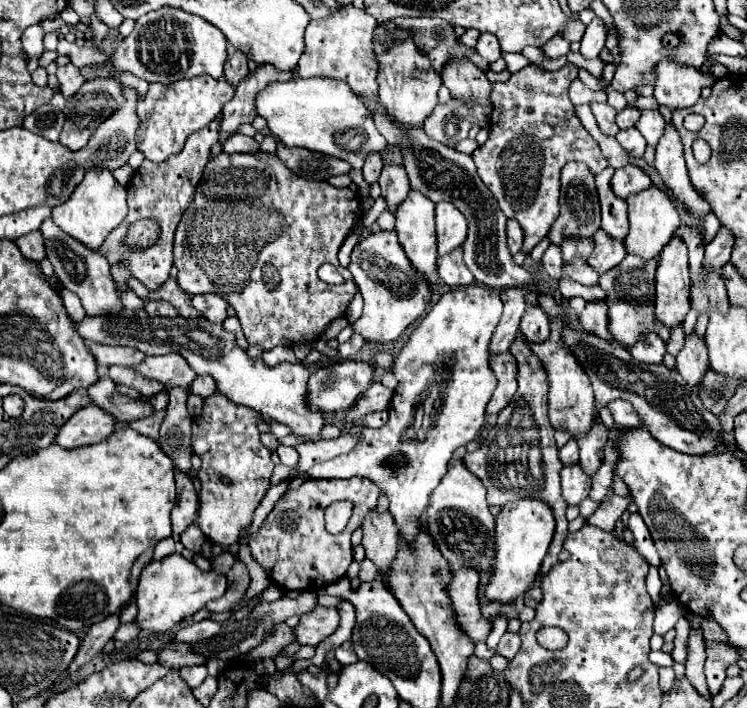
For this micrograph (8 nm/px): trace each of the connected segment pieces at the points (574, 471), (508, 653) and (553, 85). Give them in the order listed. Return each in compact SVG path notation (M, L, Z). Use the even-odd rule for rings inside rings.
M579 464L563 466L561 484L563 484L563 498L567 500L569 506L581 504L581 500L585 500L591 490L591 478L589 478L589 474L583 472L583 468Z
M505 632L499 646L497 646L499 654L505 656L507 660L511 660L519 652L519 648L521 648L521 636L517 632Z
M569 62L557 72L527 66L521 72L511 74L507 82L491 84L493 114L489 138L473 152L473 162L485 186L495 194L501 212L521 224L525 232L523 252L527 254L547 236L553 220L557 220L561 168L571 160L589 162L593 174L599 174L609 166L599 144L575 116L569 100L567 90L573 78L577 78L577 70L579 68Z

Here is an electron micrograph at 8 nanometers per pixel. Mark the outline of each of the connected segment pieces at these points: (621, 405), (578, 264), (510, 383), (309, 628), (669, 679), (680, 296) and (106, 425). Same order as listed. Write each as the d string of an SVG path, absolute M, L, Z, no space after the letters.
M613 400L607 404L607 408L611 410L617 428L635 428L643 424L639 414L633 410L633 406L627 400Z
M575 256L571 262L563 264L563 274L569 274L569 278L573 278L579 284L597 284L599 282L599 274L579 256Z
M511 352L493 354L491 368L499 384L487 404L487 414L499 414L511 402L513 394L517 392L517 360Z
M315 606L309 614L301 616L299 624L293 628L295 640L299 644L309 644L309 646L319 646L321 640L331 636L339 626L339 612L337 608L329 606Z
M661 668L659 670L659 686L663 688L663 692L667 692L675 682L675 672L673 668Z
M673 238L659 258L655 276L655 318L671 330L681 326L691 310L687 248L681 240Z
M91 404L87 408L77 410L59 430L55 442L61 448L79 448L97 444L111 436L115 428L113 416L103 412L99 406Z

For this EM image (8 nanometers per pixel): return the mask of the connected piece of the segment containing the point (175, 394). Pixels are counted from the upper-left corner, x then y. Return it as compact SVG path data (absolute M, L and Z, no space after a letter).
M175 386L169 392L169 406L167 406L167 418L161 424L161 438L159 446L165 450L173 464L181 468L181 472L191 470L191 416L187 412L187 396L189 390Z

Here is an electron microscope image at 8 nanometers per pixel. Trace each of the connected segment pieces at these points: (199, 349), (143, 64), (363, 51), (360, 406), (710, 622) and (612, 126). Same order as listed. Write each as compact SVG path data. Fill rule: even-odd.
M121 308L119 314L85 316L81 322L75 322L75 330L87 342L129 346L147 356L175 352L183 356L197 374L213 376L217 392L227 396L231 402L247 406L255 412L261 412L263 416L277 420L279 424L285 424L291 434L299 436L303 442L321 440L319 436L325 426L325 418L319 410L311 410L307 404L307 380L313 370L291 362L267 366L261 358L251 358L245 348L237 344L237 336L227 332L223 324L215 324L205 318L161 318L149 316L145 310L133 312L129 308Z
M161 8L155 12L147 12L137 20L133 32L123 38L109 60L95 70L95 78L111 78L111 68L159 84L171 84L199 74L221 78L225 60L227 38L219 28L215 28L207 20L201 20L199 16L181 12L179 8Z
M353 4L343 6L339 12L321 20L311 20L305 30L305 52L299 60L297 74L301 78L329 76L335 80L343 80L353 92L377 98L377 64L373 64L371 48L375 26L377 20L373 20L373 16L369 16L365 10L355 8Z
M381 382L371 384L371 388L367 388L367 392L357 400L355 408L351 408L347 412L347 420L355 422L355 420L363 420L369 412L387 410L389 400L391 400L391 394L393 392L389 388L385 388Z
M705 618L701 627L706 641L715 640L721 643L727 643L727 635L712 618Z
M589 102L589 106L591 106L591 110L593 110L595 118L597 118L597 124L599 124L601 132L615 136L615 132L619 130L617 124L615 124L615 114L617 114L617 110L611 108L607 102L603 102L603 104L599 104L599 102Z

